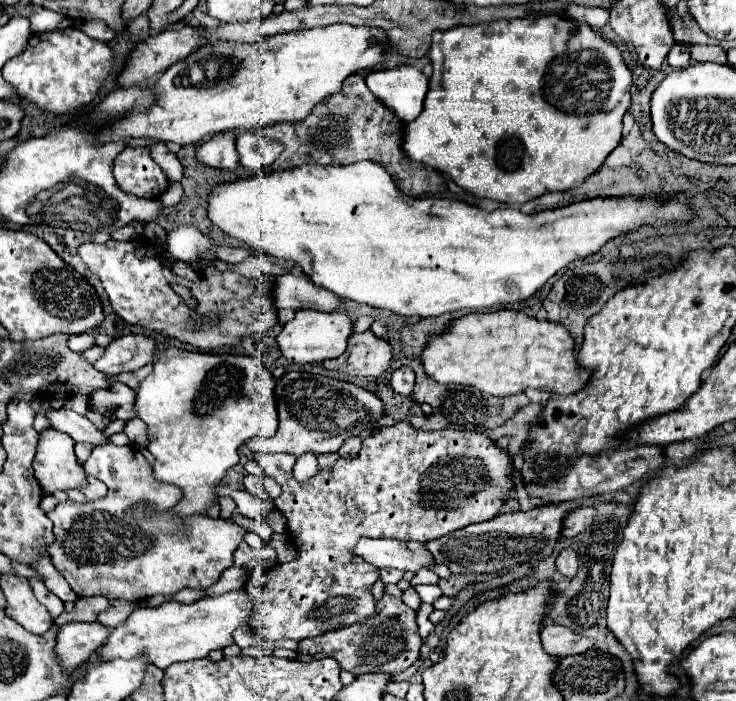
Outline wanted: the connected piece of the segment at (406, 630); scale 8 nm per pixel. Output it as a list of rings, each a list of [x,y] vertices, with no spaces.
[[[385,594],[377,602],[375,614],[369,616],[369,620],[363,620],[363,622],[357,622],[357,624],[351,624],[333,632],[325,632],[315,638],[307,638],[301,642],[299,652],[313,656],[313,652],[319,652],[319,646],[321,646],[321,652],[325,656],[335,658],[341,670],[347,670],[355,676],[367,674],[367,672],[395,674],[395,672],[407,670],[419,658],[421,644],[423,642],[417,632],[415,610],[405,606],[401,598]]]

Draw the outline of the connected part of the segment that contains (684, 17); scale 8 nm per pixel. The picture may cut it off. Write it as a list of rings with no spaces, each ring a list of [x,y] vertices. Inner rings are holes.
[[[679,2],[675,8],[667,8],[667,16],[671,20],[675,42],[679,42],[679,44],[711,44],[713,42],[693,22],[693,18],[687,12],[687,4],[685,2]]]

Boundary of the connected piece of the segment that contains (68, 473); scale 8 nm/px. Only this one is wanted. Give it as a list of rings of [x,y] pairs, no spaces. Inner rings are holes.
[[[53,428],[41,432],[33,470],[45,494],[55,494],[69,488],[83,488],[87,484],[85,470],[77,462],[73,448],[73,438],[65,436],[63,432],[57,432]]]

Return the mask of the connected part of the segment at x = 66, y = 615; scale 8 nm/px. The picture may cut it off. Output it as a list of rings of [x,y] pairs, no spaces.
[[[91,596],[91,598],[77,598],[75,608],[71,612],[63,612],[55,622],[59,626],[67,624],[67,622],[75,622],[75,620],[83,620],[83,622],[93,622],[97,620],[97,614],[101,610],[105,610],[109,606],[109,600],[105,596]]]

